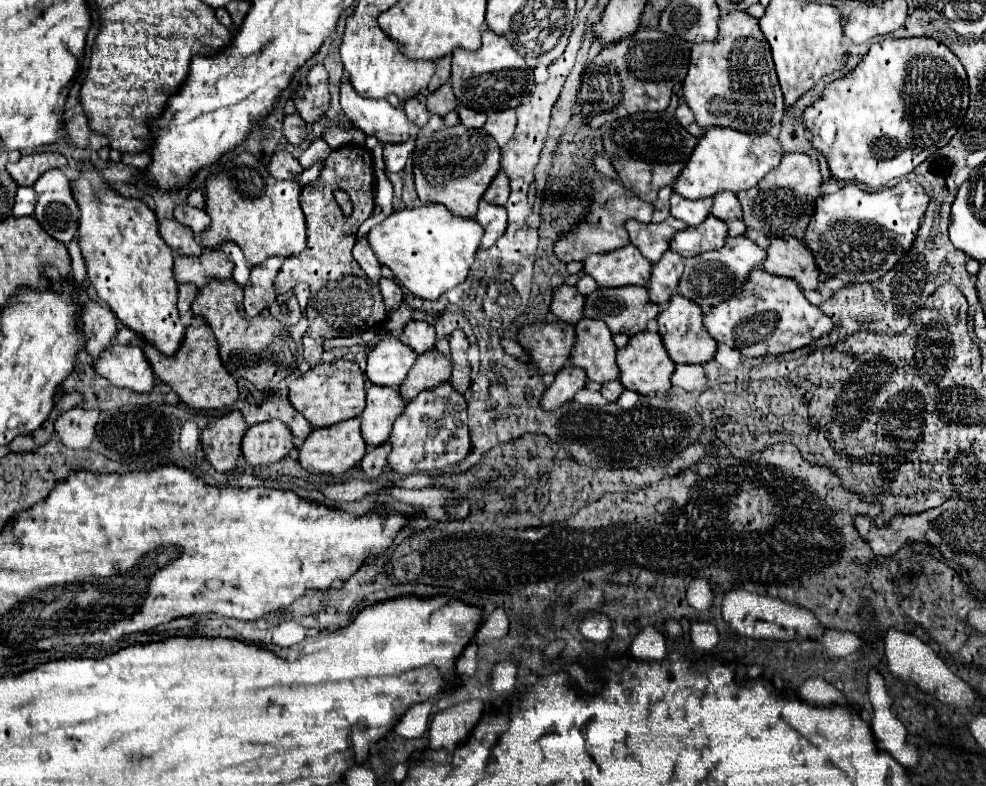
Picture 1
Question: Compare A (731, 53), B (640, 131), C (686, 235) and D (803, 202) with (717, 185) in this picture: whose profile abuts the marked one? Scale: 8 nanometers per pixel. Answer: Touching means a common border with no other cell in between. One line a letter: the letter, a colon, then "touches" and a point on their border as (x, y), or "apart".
A: touches (736, 130)
B: touches (685, 162)
C: apart
D: touches (762, 178)

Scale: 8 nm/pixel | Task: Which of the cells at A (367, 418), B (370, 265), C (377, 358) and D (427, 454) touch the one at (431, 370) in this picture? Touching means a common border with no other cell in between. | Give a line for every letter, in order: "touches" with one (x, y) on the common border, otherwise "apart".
A: touches (400, 395)
B: apart
C: touches (408, 370)
D: touches (427, 389)

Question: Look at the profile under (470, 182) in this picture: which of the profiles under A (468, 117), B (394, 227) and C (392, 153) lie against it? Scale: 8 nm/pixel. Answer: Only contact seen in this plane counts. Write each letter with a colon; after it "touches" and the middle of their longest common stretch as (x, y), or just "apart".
A: touches (470, 127)
B: touches (449, 210)
C: touches (414, 146)

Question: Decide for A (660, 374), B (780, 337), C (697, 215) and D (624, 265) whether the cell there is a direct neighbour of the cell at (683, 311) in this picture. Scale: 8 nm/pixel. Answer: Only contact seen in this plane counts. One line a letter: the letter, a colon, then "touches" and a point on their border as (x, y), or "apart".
A: touches (665, 348)
B: touches (707, 331)
C: apart
D: apart

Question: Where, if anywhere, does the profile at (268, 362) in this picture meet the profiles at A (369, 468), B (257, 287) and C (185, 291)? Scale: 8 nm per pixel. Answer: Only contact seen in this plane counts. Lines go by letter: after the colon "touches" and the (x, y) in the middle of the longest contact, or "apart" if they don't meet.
A: apart
B: touches (243, 307)
C: touches (194, 299)

